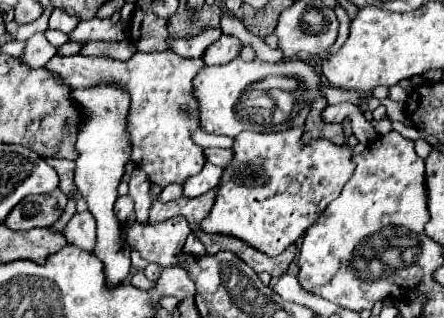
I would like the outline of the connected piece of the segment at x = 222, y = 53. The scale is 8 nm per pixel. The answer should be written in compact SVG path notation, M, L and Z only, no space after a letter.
M223 34L215 44L211 44L211 48L207 48L207 52L203 56L203 62L209 64L209 66L227 64L227 62L231 62L233 58L239 56L241 48L243 48L243 44L241 44L239 38Z

